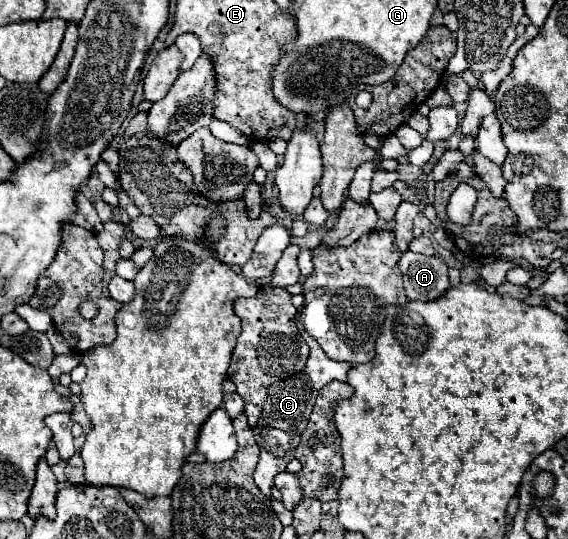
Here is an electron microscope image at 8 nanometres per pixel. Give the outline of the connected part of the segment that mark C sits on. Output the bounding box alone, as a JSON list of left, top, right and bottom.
[254,341,352,497]

